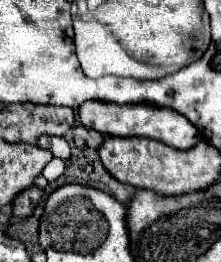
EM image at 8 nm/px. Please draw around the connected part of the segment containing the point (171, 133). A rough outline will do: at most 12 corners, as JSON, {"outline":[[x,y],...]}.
{"outline":[[83,102],[79,122],[115,136],[145,136],[179,150],[197,128],[171,108]]}

